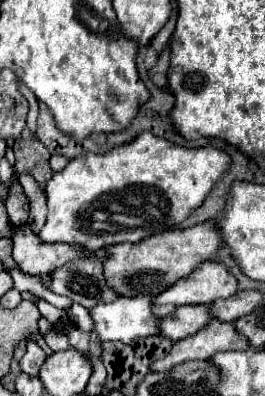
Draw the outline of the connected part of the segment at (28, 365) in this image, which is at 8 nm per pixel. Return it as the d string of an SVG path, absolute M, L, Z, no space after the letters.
M29 342L25 356L19 360L19 366L21 366L21 370L23 370L25 374L37 376L37 372L39 372L39 368L41 368L41 364L45 362L45 358L47 358L47 354L45 354L35 342Z

